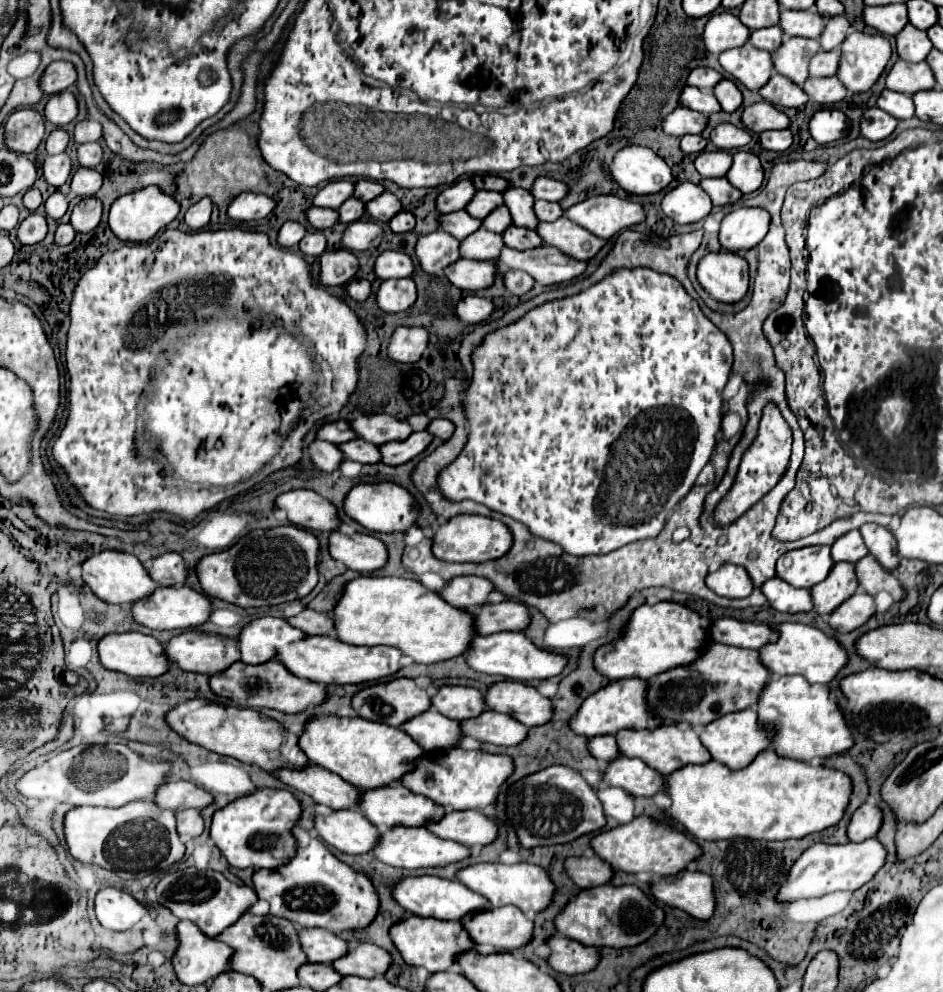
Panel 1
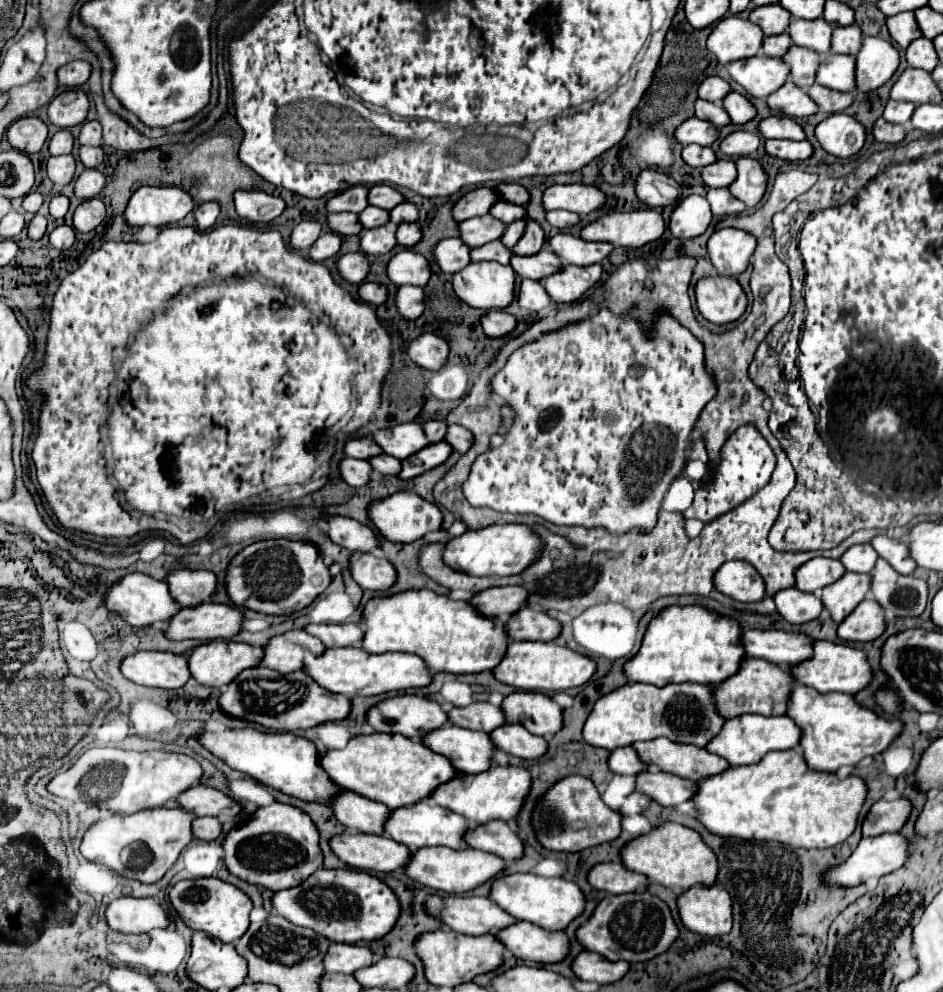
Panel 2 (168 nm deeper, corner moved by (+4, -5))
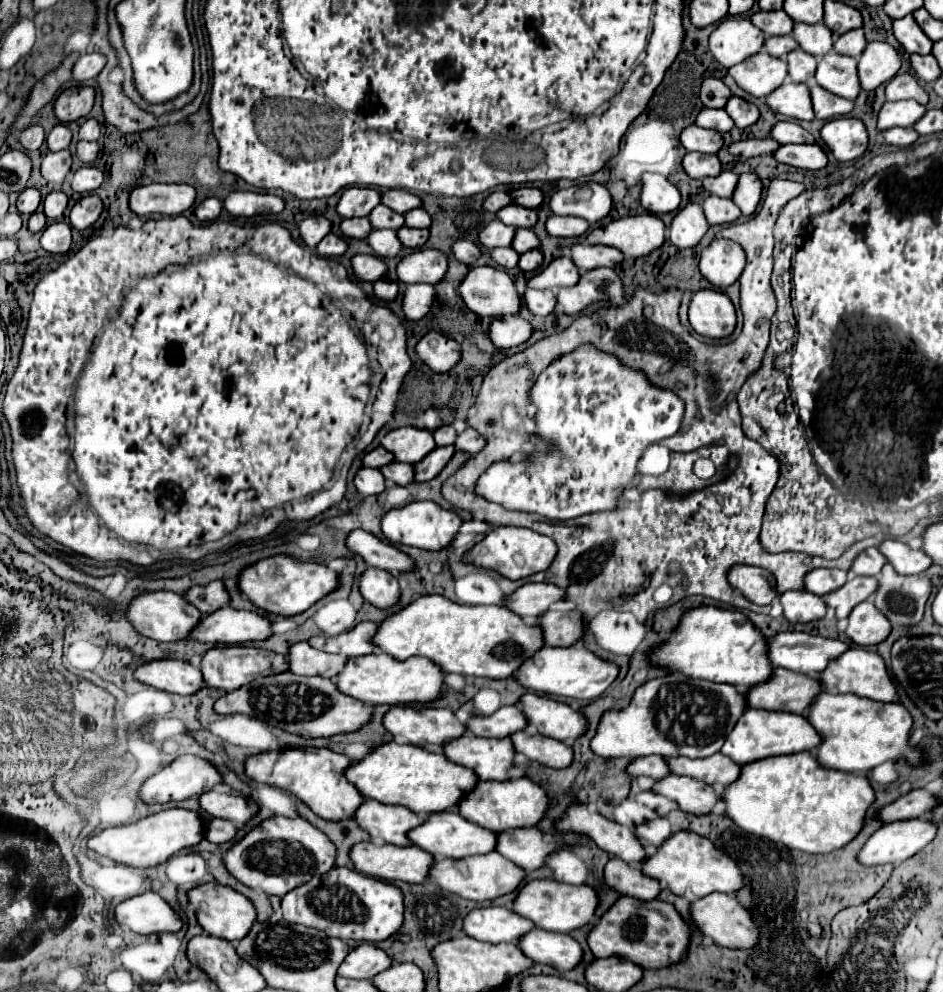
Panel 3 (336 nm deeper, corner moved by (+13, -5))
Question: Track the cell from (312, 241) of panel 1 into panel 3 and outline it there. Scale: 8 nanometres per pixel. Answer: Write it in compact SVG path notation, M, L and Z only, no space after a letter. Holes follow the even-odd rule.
M333 233L325 235L325 237L319 241L319 245L315 247L317 255L321 255L321 257L339 257L339 255L345 253L345 249L347 249L345 239L343 239L343 237L337 237L337 235L333 235Z

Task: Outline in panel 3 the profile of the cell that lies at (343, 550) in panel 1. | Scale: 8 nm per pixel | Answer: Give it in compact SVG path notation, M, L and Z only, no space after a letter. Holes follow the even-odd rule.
M377 567L365 569L365 573L359 577L359 591L365 601L379 609L387 609L395 605L399 599L397 577Z

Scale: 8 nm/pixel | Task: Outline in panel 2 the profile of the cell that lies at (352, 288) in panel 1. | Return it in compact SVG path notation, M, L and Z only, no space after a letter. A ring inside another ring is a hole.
M362 283L358 293L366 303L372 303L372 305L380 305L388 299L388 289L380 283Z

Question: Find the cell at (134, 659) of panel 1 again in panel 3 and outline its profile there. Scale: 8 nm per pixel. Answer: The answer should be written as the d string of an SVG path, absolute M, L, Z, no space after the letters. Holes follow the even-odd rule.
M153 659L135 669L135 679L159 691L191 695L203 685L201 671L189 661Z

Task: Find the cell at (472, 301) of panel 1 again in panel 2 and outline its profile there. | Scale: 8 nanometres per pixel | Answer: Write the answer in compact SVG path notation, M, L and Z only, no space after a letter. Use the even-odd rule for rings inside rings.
M488 311L482 317L482 329L488 337L506 337L518 327L518 319L506 311Z

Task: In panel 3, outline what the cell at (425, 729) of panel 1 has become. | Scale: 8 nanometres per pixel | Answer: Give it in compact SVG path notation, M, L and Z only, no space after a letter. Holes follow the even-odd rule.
M461 735L443 745L443 753L457 765L469 767L481 781L505 781L507 769L513 765L511 739L479 739Z

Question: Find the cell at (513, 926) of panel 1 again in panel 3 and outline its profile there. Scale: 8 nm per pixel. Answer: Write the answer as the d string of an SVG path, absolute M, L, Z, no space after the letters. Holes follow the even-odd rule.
M533 929L519 939L519 949L535 963L551 965L557 971L569 971L581 961L579 943L567 933L551 933Z

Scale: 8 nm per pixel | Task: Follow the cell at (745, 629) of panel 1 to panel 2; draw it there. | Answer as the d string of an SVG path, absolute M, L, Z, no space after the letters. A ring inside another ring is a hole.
M748 629L742 635L742 643L748 657L768 659L780 665L800 665L802 661L812 659L812 637L806 633Z

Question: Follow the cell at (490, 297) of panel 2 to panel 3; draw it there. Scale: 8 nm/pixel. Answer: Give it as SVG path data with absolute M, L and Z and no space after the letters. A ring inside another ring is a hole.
M473 267L457 287L465 305L481 317L517 315L521 307L513 279L497 267Z

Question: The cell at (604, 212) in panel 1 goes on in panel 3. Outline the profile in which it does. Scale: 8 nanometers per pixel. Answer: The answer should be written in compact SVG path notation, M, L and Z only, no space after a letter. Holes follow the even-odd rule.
M653 213L629 215L611 221L605 227L593 229L587 243L617 247L625 257L643 257L661 247L665 239L665 225Z

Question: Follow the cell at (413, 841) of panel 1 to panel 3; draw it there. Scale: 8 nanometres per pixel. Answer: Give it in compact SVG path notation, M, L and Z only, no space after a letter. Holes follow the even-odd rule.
M489 851L485 855L471 855L471 857L463 857L463 859L435 861L429 869L427 881L435 881L443 891L461 895L463 899L485 901L485 899L495 899L499 895L511 893L521 883L523 877L525 877L523 869L519 869L509 859L501 857L497 851Z

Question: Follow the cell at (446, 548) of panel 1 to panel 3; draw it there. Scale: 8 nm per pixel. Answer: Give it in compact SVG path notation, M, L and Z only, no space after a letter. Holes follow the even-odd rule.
M501 525L493 531L489 531L485 535L485 539L479 541L477 545L473 545L465 555L467 555L467 561L477 565L477 567L493 569L507 579L523 579L523 577L529 577L533 573L545 571L551 565L555 551L557 551L557 545L549 537L543 537L531 529Z

